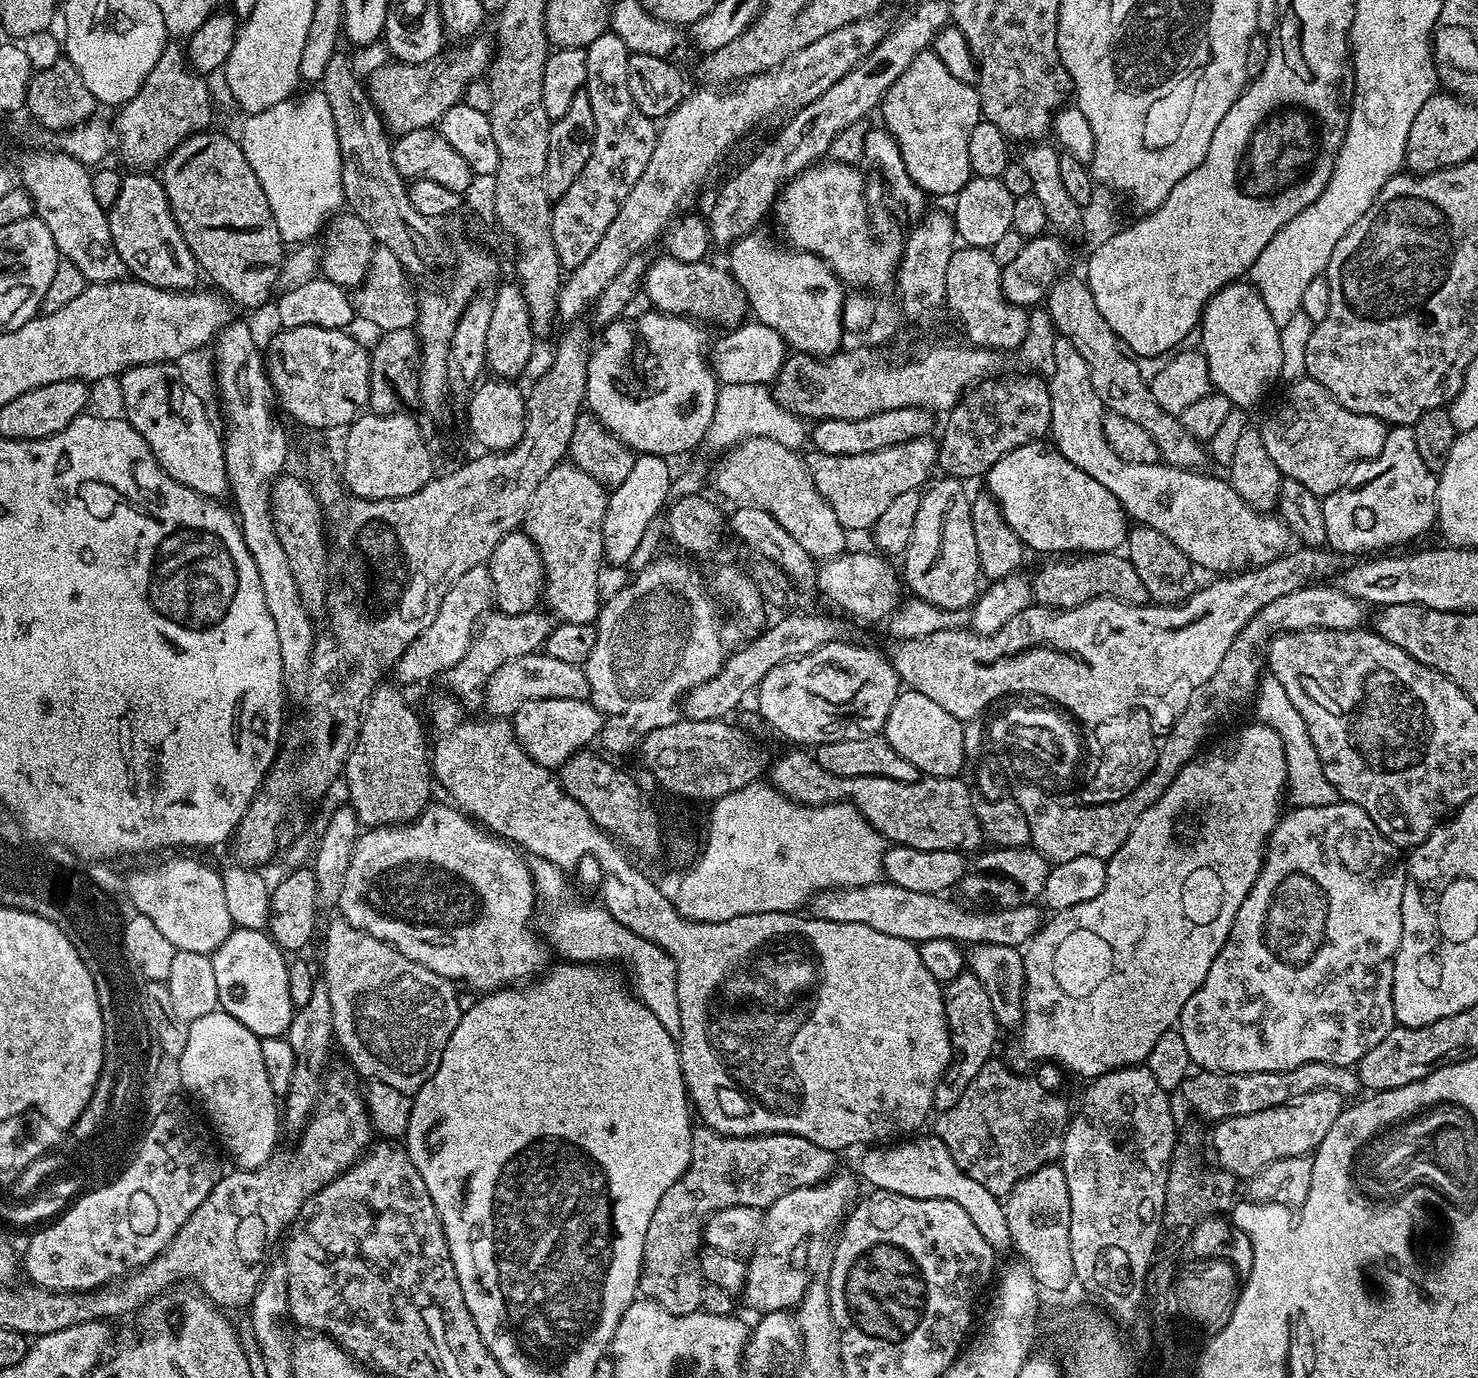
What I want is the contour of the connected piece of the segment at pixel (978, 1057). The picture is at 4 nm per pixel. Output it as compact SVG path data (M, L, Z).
M965 971L958 978L954 978L944 989L944 1013L948 1023L948 1033L952 1035L952 1061L944 1072L944 1077L938 1082L934 1090L933 1109L937 1113L950 1110L966 1094L966 1086L974 1082L978 1070L987 1060L993 1059L996 1048L996 1032L998 1025L994 1006L990 1006L990 998L986 990L982 990L982 982L970 971Z

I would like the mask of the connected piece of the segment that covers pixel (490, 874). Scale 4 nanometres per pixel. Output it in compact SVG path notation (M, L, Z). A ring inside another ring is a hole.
M448 802L436 803L429 803L423 814L417 820L413 820L411 824L394 824L386 828L369 828L361 831L354 846L354 854L350 854L350 866L346 869L346 882L342 882L342 894L338 905L339 915L346 922L350 922L350 926L354 926L382 942L393 944L399 952L406 954L406 958L426 966L426 970L434 970L434 974L453 982L459 982L461 985L463 985L462 983L469 984L476 994L487 994L495 992L497 988L516 986L521 983L519 980L527 981L529 978L543 973L549 963L550 948L541 939L538 932L536 934L532 929L532 911L537 911L538 901L529 861L527 859L524 861L519 856L521 853L511 843L478 827L477 821L469 818L461 809Z

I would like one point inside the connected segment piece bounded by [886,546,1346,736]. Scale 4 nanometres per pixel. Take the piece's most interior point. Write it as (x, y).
(1116, 658)

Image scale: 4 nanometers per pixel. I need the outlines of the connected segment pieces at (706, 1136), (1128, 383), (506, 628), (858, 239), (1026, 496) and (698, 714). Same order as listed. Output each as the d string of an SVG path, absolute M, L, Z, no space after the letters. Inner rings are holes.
M713 1128L692 1129L692 1149L688 1169L662 1194L662 1203L646 1226L646 1246L642 1250L639 1295L653 1300L670 1314L701 1311L704 1275L700 1269L702 1220L688 1204L712 1204L713 1209L750 1206L765 1210L782 1194L798 1187L825 1181L837 1171L837 1153L801 1136L723 1136Z
M1065 274L1054 282L1046 297L1046 307L1057 333L1065 336L1074 350L1082 354L1086 366L1090 366L1090 382L1094 382L1094 390L1098 398L1102 398L1105 409L1114 414L1122 414L1122 418L1130 418L1130 422L1138 422L1138 426L1142 426L1142 430L1154 438L1154 446L1158 446L1163 463L1173 464L1176 468L1203 469L1204 460L1206 464L1205 445L1195 440L1173 413L1158 406L1150 384L1139 373L1137 361L1120 343L1114 330L1110 330L1106 318L1102 318L1094 303L1094 294L1090 294L1087 279L1080 277L1079 280L1072 275Z
M499 610L489 611L483 617L466 654L462 654L462 658L458 658L456 665L443 673L442 680L448 683L449 690L457 696L455 699L465 709L467 709L466 707L483 709L486 704L490 677L502 666L506 666L506 662L531 652L541 651L553 627L553 617L544 610L533 610L526 614L506 614Z
M817 162L780 189L774 205L774 217L780 232L785 236L787 247L797 252L809 252L821 256L832 268L841 284L852 290L872 290L895 285L900 260L903 258L905 237L884 220L872 233L872 212L868 209L868 196L864 193L864 176L859 167L835 162Z
M1047 443L1026 444L1010 450L989 469L986 481L987 495L998 502L1006 522L1018 534L1025 549L1052 552L1048 554L1087 554L1116 552L1125 547L1130 520L1118 498Z
M792 612L781 620L776 620L767 625L754 640L745 648L740 648L736 653L725 659L722 670L714 678L702 682L694 690L690 690L682 701L682 712L689 720L722 720L731 717L731 712L751 697L760 687L762 678L774 666L784 664L788 660L797 660L806 654L814 654L827 644L834 644L845 639L844 624L836 616L809 615L806 612Z

